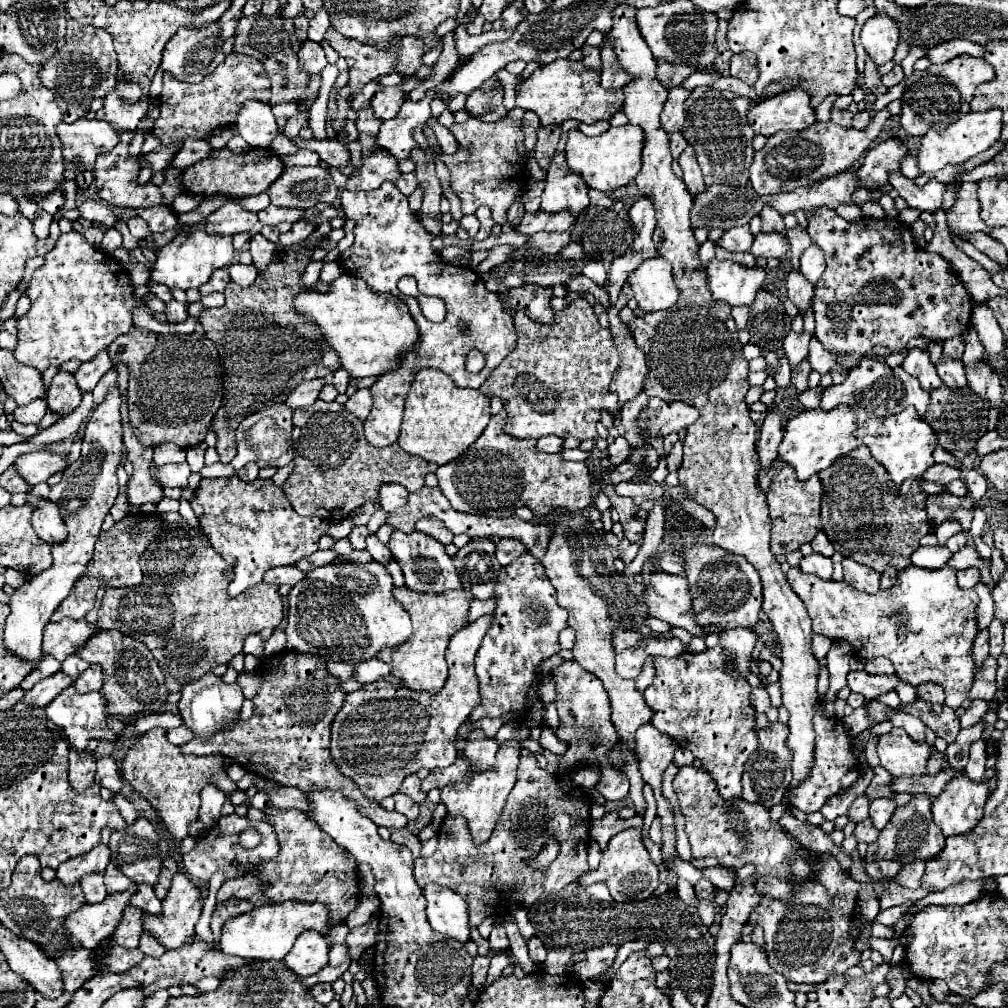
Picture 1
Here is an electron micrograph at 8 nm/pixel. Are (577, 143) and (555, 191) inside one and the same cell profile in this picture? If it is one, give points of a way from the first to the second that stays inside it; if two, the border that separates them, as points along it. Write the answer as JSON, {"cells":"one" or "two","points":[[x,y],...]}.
{"cells":"two","points":[[565,153],[569,170],[580,174],[589,188]]}

